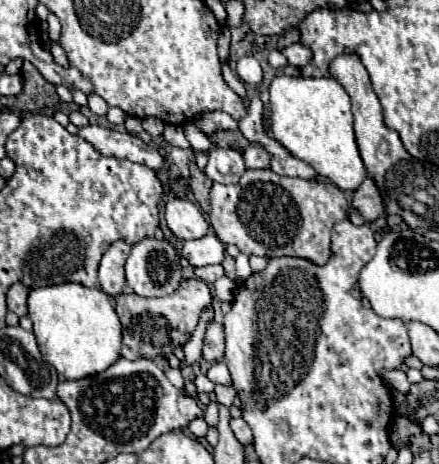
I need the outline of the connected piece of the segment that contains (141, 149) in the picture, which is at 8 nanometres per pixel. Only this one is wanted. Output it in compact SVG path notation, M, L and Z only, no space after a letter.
M86 125L80 127L80 135L86 141L90 141L102 155L130 159L150 169L168 169L168 161L152 145L144 143L138 135L130 135L128 131L116 131L100 125Z

